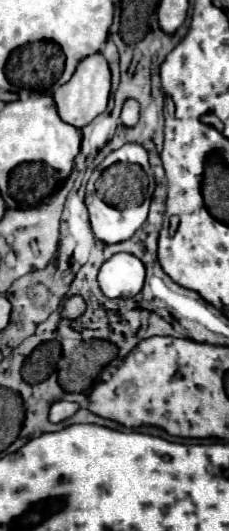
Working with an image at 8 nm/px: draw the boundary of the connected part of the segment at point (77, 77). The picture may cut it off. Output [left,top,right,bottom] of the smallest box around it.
[53,53,111,129]

